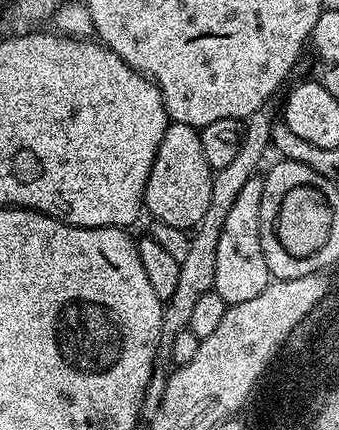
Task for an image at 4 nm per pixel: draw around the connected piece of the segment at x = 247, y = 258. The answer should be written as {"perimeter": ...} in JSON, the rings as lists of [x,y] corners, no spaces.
{"perimeter":[[[256,176],[247,179],[247,184],[243,186],[243,191],[239,191],[231,212],[227,214],[227,220],[223,223],[223,235],[219,235],[219,251],[215,251],[213,292],[225,300],[226,306],[255,299],[255,295],[259,295],[259,291],[263,291],[263,287],[267,287],[271,280],[259,235],[259,207],[262,203],[262,178]]]}

